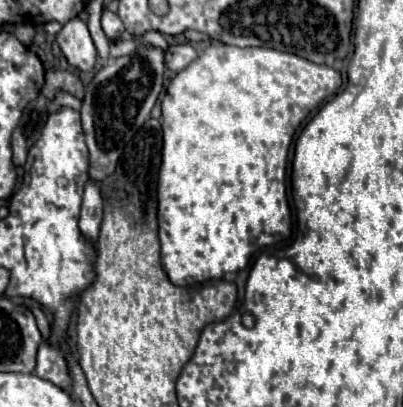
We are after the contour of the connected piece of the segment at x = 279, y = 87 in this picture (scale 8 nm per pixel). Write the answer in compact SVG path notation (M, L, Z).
M222 42L210 44L186 70L178 72L174 80L170 82L168 90L162 100L162 166L158 172L157 198L158 198L158 224L160 224L160 244L162 244L162 268L176 286L192 286L202 284L208 280L220 280L228 272L238 272L248 266L250 258L264 246L284 242L290 238L290 208L286 200L286 160L288 160L288 148L292 144L296 128L302 124L302 120L324 100L332 98L336 90L340 88L342 78L340 72L336 72L330 66L320 66L314 62L308 62L296 54L278 52L272 48L238 48L228 46Z

